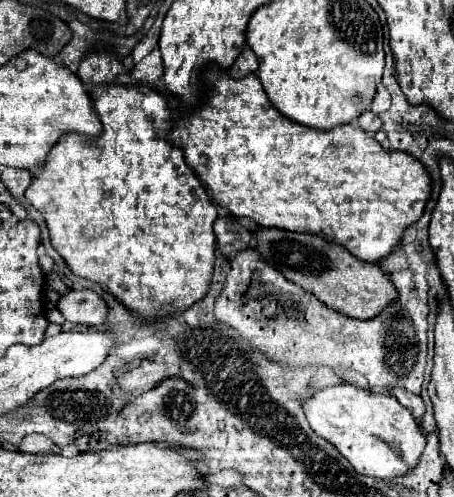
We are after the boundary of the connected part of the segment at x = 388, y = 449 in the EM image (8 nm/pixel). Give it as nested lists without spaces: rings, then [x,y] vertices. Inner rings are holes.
[[[336,384],[312,394],[312,398],[304,400],[304,412],[312,430],[334,444],[354,470],[364,476],[382,480],[404,476],[416,468],[426,446],[420,424],[394,396],[374,394],[352,384]]]

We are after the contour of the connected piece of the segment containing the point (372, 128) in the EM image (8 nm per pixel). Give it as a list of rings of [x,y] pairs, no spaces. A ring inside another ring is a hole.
[[[366,110],[366,112],[362,112],[360,118],[358,118],[358,126],[360,126],[362,130],[370,132],[370,134],[376,134],[376,132],[382,128],[382,122],[380,122],[380,118],[378,118],[374,112]]]

